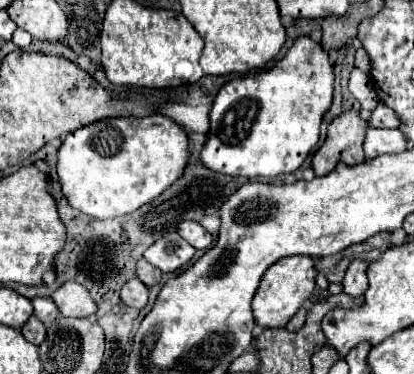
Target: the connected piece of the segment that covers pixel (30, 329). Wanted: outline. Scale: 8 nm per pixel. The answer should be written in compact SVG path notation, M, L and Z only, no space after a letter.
M31 315L29 321L21 327L21 333L23 333L23 337L25 337L27 341L31 341L33 345L39 345L39 343L45 339L45 327L43 327L43 323L41 323L35 315Z

